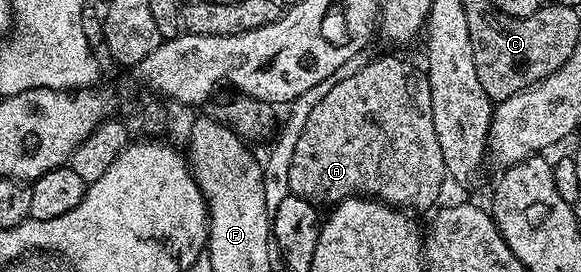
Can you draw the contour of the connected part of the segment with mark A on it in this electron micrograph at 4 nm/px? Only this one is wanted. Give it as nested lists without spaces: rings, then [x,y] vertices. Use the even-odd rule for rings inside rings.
[[[380,58],[369,66],[354,69],[352,76],[336,84],[310,113],[290,160],[291,193],[317,208],[332,208],[348,198],[363,196],[375,198],[385,206],[424,210],[441,201],[440,189],[444,182],[446,171],[442,147],[438,145],[438,132],[434,132],[430,84],[425,71],[411,66],[404,58]]]

